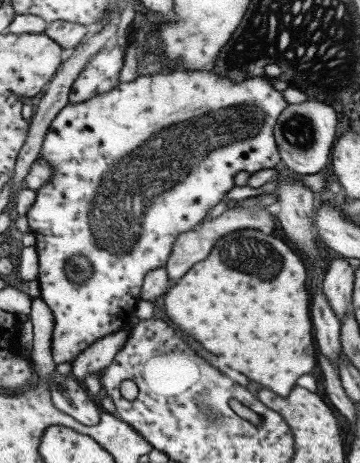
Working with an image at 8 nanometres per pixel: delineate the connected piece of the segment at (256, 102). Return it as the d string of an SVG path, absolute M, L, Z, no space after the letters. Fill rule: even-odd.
M176 71L166 75L161 74L152 75L152 77L137 77L137 79L134 79L134 81L131 83L119 83L118 85L115 85L114 89L111 89L108 93L91 97L88 101L83 101L82 103L69 103L58 112L58 115L56 115L54 119L52 119L49 125L49 130L46 132L42 144L41 154L50 162L50 165L54 167L55 174L53 175L53 178L46 185L44 185L44 187L41 187L37 191L36 200L33 203L34 205L30 207L29 211L25 215L26 219L28 219L30 228L29 231L33 233L34 237L36 238L35 246L37 249L37 254L39 255L39 276L37 277L40 288L39 296L46 302L46 305L48 305L53 313L54 327L53 336L51 339L51 352L53 353L53 360L56 365L60 363L73 362L77 355L80 355L82 351L84 351L86 348L89 348L90 345L92 345L95 341L98 341L100 338L106 337L107 335L117 332L118 330L121 330L123 327L127 326L130 319L135 316L135 307L136 304L139 303L139 295L144 281L144 276L149 271L166 265L166 262L170 257L172 244L179 233L193 230L199 224L201 224L205 219L208 218L209 209L213 205L216 205L220 200L228 201L226 193L235 186L234 175L236 173L246 171L246 173L253 174L261 169L275 168L281 162L277 143L273 134L273 127L276 124L279 113L284 111L284 108L288 105L288 103L286 100L284 100L282 91L278 91L272 87L273 82L274 79L270 79L269 77L266 77L266 75L262 75L258 78L253 76L252 78L248 78L248 80L242 82L232 82L232 80L220 79L220 76L216 77L216 75L208 71ZM80 255L87 257L88 261L91 261L91 266L93 267L92 275L87 279L87 281L83 281L82 283L80 283Z

